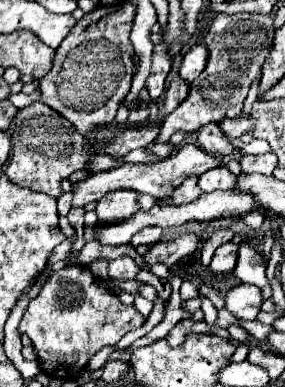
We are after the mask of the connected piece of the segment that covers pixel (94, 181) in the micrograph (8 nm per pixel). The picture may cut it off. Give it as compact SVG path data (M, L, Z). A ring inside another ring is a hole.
M184 144L182 148L172 152L168 158L164 158L160 162L154 162L154 164L122 164L122 166L106 170L106 172L90 174L86 180L72 186L72 190L74 190L72 206L74 208L86 206L88 202L96 202L96 200L100 200L104 194L108 194L112 190L136 190L136 192L150 194L154 198L162 198L162 196L170 194L178 184L182 184L188 176L198 176L198 174L202 174L202 172L206 172L210 168L226 166L230 160L240 160L242 156L244 156L244 152L236 150L232 154L226 154L224 158L216 158L214 154L204 152L196 144Z

